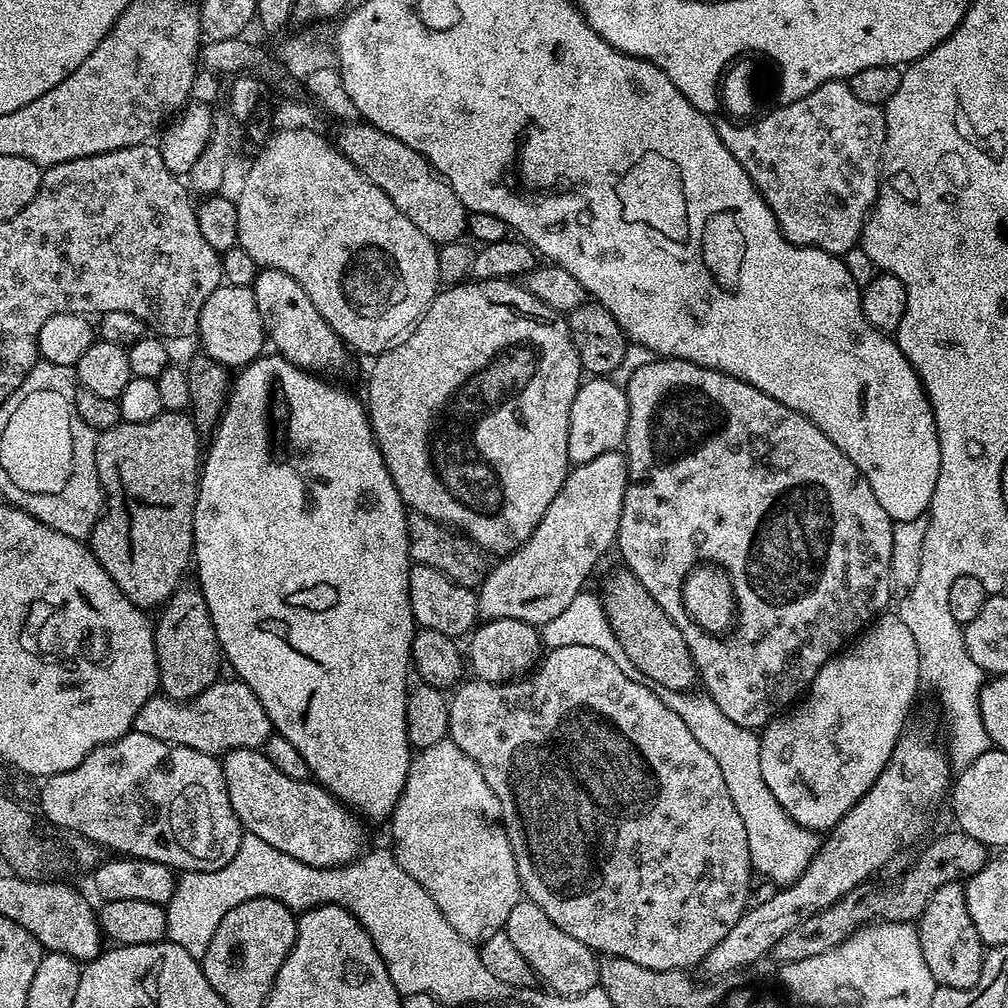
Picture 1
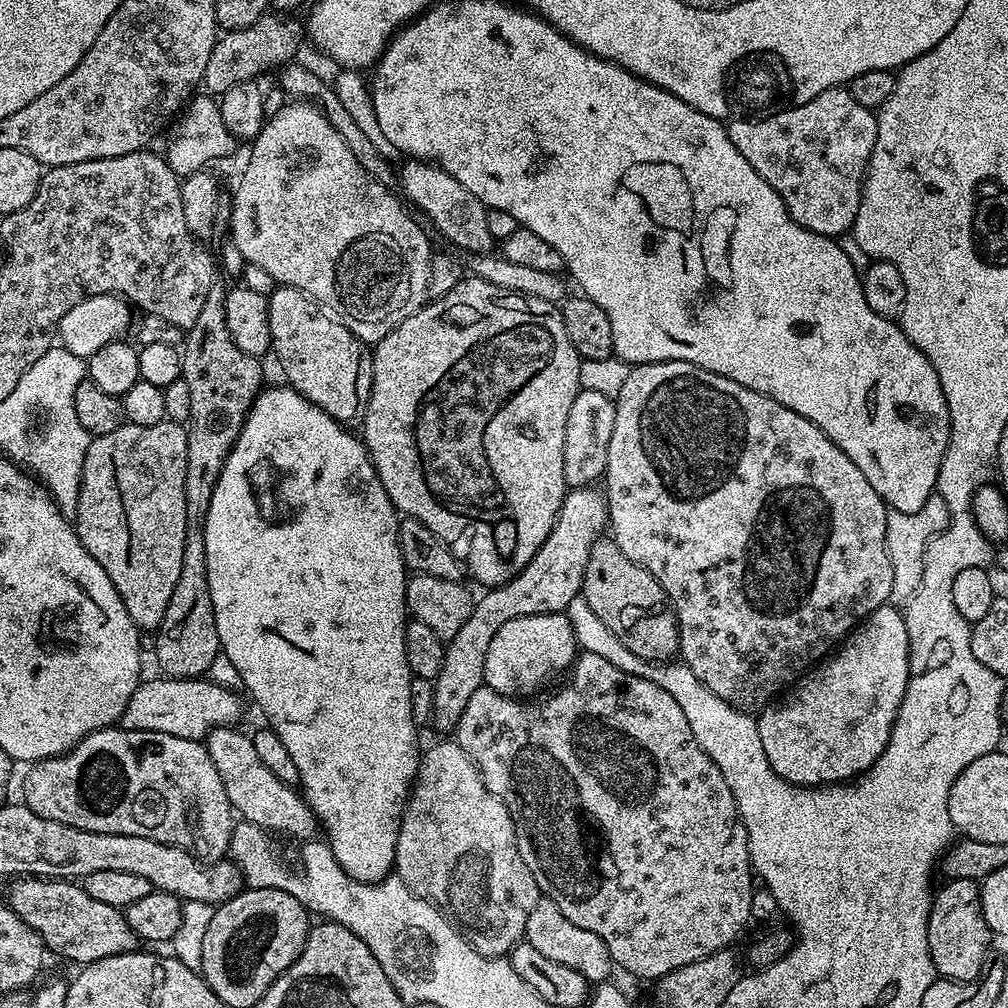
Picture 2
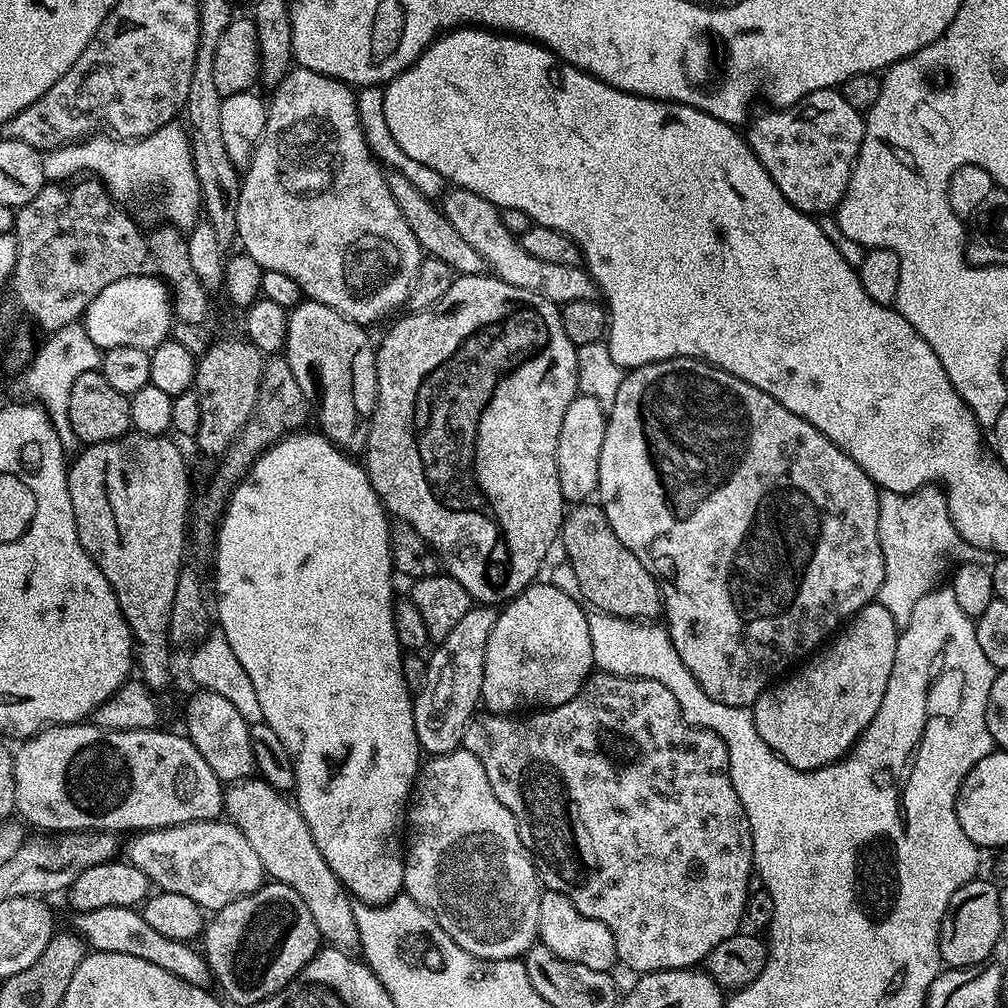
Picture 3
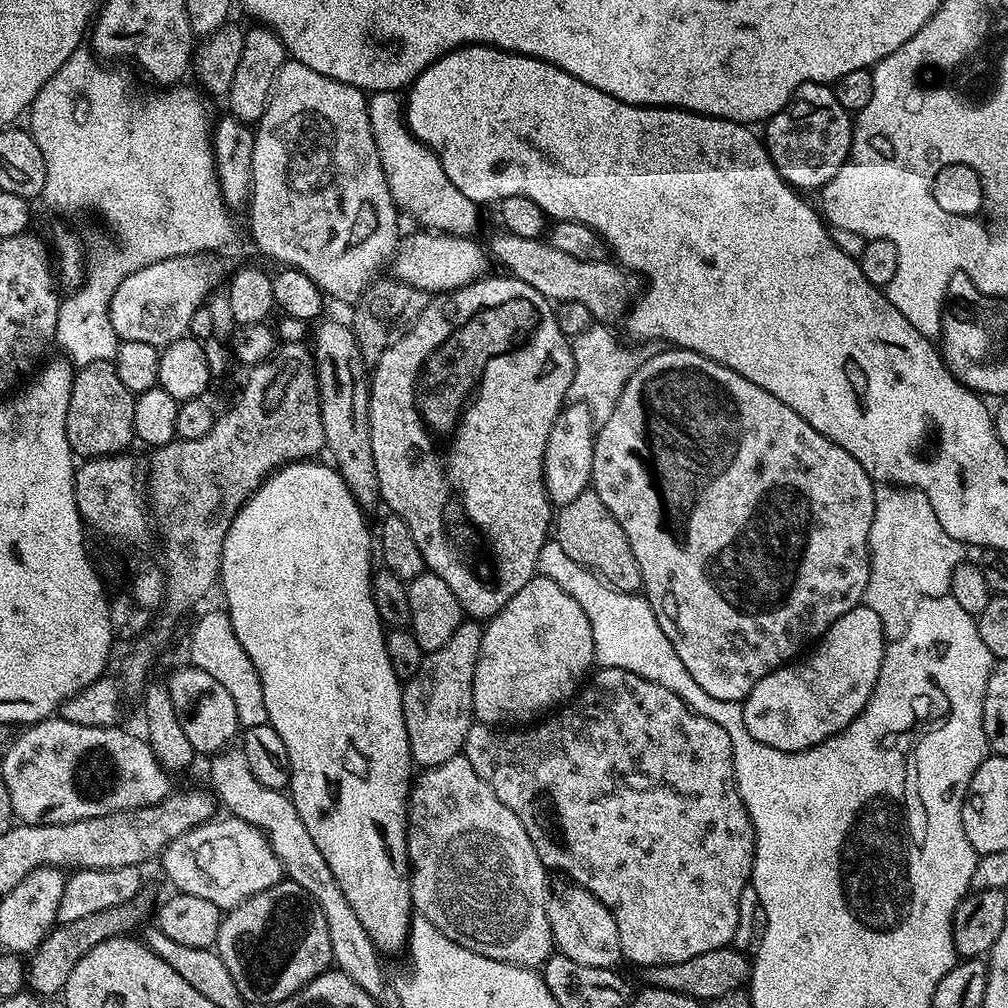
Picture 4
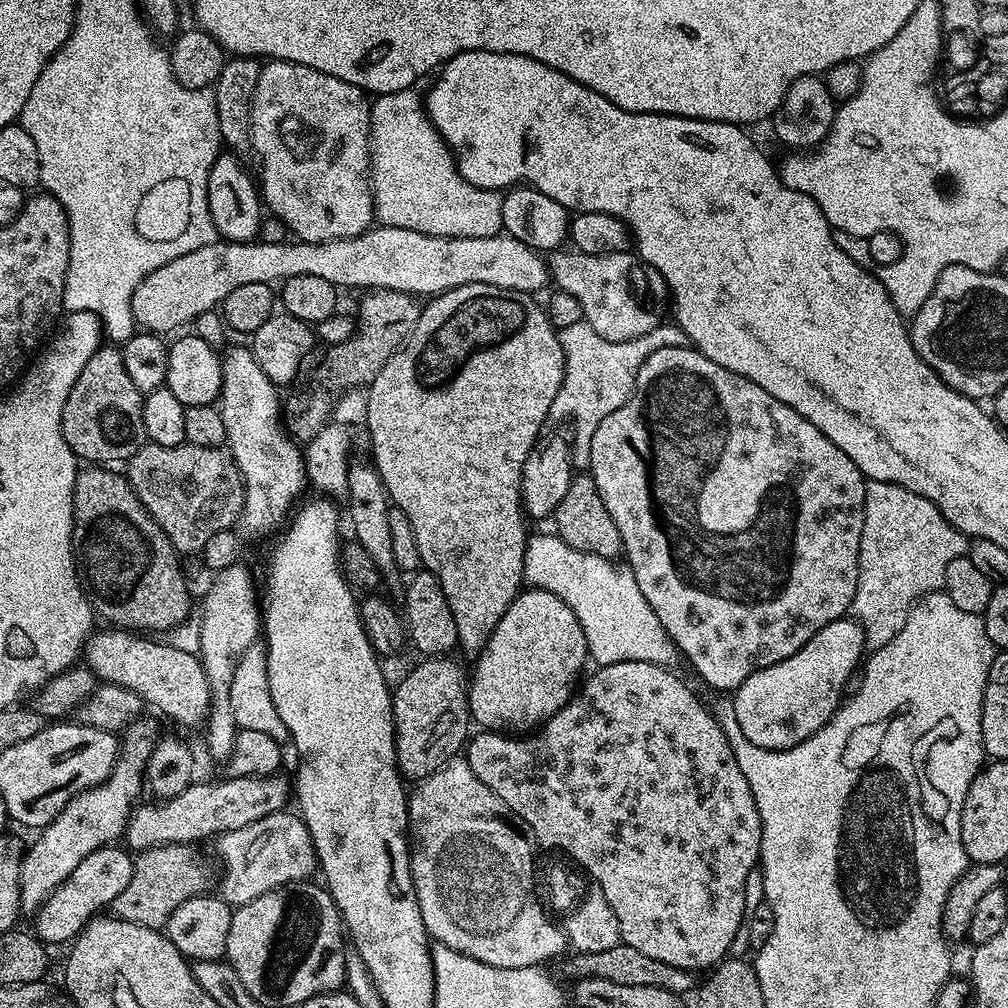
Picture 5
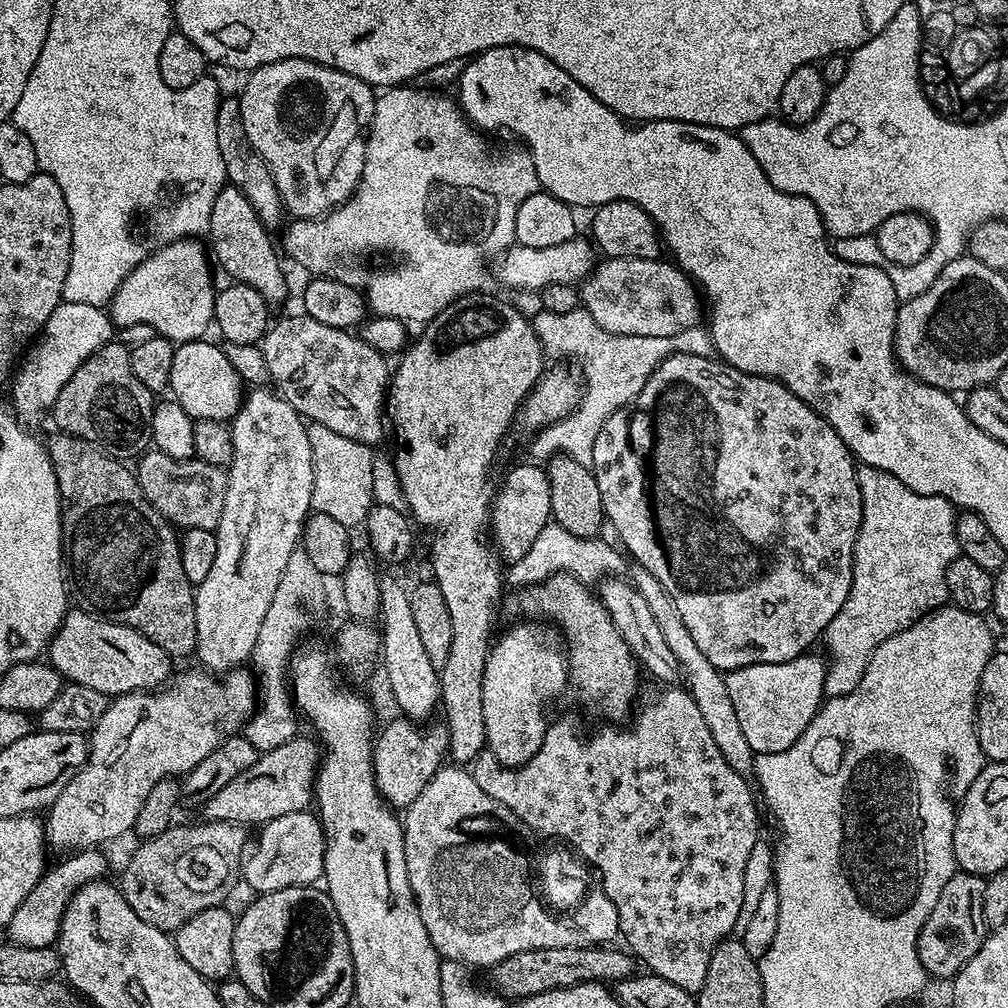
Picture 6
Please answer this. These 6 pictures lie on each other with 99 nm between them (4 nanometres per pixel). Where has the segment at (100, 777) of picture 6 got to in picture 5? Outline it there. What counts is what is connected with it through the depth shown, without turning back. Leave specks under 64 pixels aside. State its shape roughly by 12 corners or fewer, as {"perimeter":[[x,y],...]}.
{"perimeter":[[153,737],[39,829],[20,862],[21,913],[35,914],[86,854],[123,837]]}

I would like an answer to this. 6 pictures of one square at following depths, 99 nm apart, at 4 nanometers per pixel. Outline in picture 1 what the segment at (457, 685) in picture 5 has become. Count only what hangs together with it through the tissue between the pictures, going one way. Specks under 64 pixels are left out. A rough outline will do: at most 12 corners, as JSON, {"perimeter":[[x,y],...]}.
{"perimeter":[[628,458],[575,465],[479,619],[558,618],[616,544]]}

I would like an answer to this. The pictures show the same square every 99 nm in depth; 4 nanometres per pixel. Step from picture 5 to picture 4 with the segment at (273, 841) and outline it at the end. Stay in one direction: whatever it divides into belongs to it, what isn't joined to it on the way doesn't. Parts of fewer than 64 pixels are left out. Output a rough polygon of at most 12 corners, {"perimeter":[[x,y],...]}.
{"perimeter":[[213,818],[159,857],[176,892],[222,910],[279,884],[248,821]]}

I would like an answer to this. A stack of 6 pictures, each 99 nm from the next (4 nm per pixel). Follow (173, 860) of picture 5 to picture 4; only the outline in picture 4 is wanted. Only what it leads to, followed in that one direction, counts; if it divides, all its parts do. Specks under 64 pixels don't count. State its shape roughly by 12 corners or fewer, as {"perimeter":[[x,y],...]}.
{"perimeter":[[147,895],[57,923],[26,960],[26,984],[56,998],[74,966],[149,919]]}

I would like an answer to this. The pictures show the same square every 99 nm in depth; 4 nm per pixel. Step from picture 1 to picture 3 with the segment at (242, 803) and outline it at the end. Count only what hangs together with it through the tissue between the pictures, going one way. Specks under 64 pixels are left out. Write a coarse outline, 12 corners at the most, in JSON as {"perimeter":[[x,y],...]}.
{"perimeter":[[193,691],[186,735],[222,782],[256,772],[252,729],[222,694]]}

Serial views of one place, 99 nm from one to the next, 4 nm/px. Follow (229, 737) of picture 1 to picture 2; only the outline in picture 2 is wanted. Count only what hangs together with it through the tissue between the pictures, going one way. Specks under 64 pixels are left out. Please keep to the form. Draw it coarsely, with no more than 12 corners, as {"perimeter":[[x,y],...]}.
{"perimeter":[[141,679],[119,727],[203,741],[239,725],[239,691]]}

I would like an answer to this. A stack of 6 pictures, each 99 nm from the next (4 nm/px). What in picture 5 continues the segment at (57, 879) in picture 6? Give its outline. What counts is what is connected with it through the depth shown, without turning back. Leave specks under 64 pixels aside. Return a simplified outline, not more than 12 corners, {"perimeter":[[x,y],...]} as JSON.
{"perimeter":[[123,847],[86,854],[34,914],[45,945],[76,939],[130,883]]}

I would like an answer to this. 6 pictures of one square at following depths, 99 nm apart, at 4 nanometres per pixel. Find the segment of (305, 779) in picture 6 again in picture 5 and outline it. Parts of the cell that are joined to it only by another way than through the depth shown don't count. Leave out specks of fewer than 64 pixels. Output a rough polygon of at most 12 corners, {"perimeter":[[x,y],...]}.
{"perimeter":[[280,775],[194,782],[141,803],[123,839],[196,846],[289,803]]}

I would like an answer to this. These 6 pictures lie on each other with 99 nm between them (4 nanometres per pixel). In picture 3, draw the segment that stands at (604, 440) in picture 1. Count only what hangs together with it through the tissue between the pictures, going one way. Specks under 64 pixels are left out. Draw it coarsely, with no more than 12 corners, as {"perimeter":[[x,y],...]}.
{"perimeter":[[577,394],[558,434],[569,505],[597,495],[606,410]]}

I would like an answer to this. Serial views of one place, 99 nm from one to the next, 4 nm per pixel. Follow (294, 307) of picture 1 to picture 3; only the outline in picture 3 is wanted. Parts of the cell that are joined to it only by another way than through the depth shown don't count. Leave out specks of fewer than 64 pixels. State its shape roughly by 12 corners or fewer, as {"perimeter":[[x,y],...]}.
{"perimeter":[[317,300],[287,313],[282,351],[319,431],[368,446],[376,348]]}

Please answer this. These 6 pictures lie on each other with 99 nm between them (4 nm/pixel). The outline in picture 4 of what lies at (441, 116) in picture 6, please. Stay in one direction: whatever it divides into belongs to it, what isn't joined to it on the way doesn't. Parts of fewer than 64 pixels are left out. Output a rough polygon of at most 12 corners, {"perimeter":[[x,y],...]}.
{"perimeter":[[368,96],[392,201],[425,229],[471,237],[481,209],[404,122]]}

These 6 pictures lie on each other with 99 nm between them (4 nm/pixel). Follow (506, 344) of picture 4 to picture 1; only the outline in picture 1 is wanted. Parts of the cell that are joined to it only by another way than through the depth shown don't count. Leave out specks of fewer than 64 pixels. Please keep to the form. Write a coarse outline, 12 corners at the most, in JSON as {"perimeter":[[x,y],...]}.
{"perimeter":[[437,291],[375,357],[405,505],[493,557],[570,471],[567,319]]}

